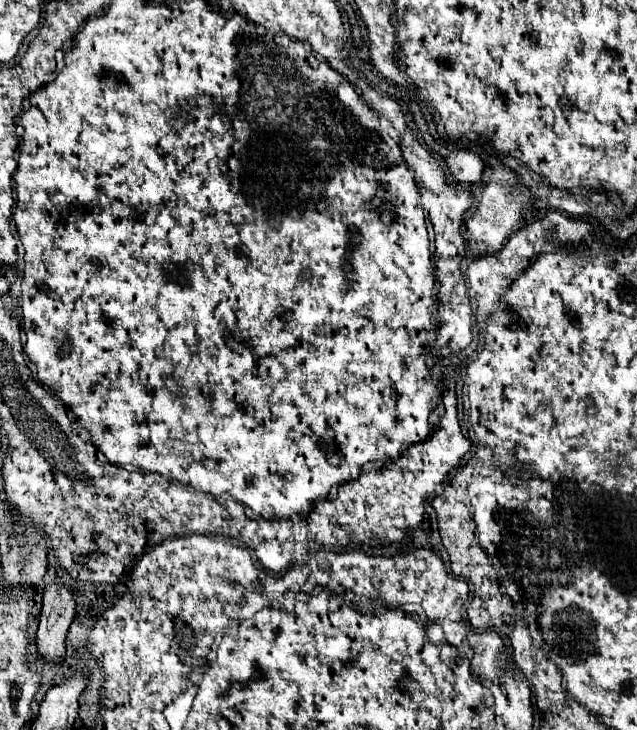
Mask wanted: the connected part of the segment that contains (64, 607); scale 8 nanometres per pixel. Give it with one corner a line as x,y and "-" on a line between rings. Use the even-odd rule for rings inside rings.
52,584
44,592
40,624
36,632
38,654
52,662
62,664
66,656
66,632
74,620
74,598
72,590
62,584

